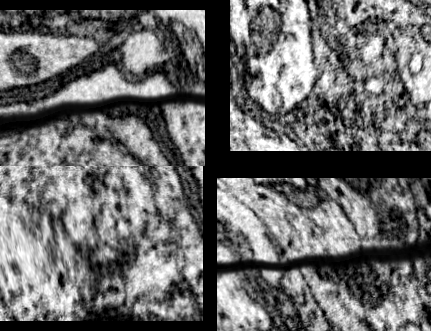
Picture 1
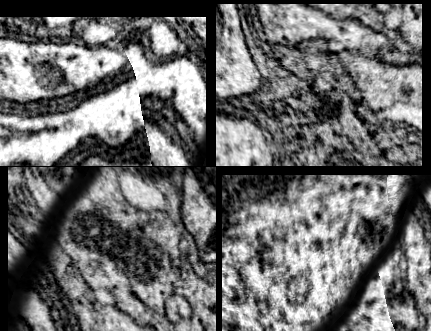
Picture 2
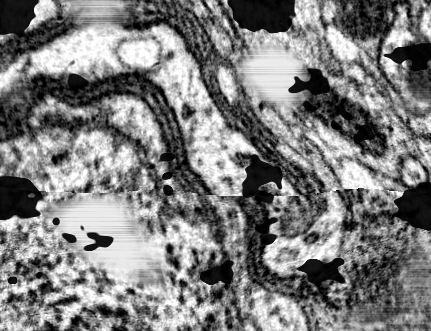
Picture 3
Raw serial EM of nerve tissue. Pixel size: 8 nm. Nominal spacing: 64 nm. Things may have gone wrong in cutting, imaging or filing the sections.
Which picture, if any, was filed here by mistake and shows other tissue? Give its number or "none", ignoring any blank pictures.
none

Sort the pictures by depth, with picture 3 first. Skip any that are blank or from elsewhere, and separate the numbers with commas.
3, 2, 1

